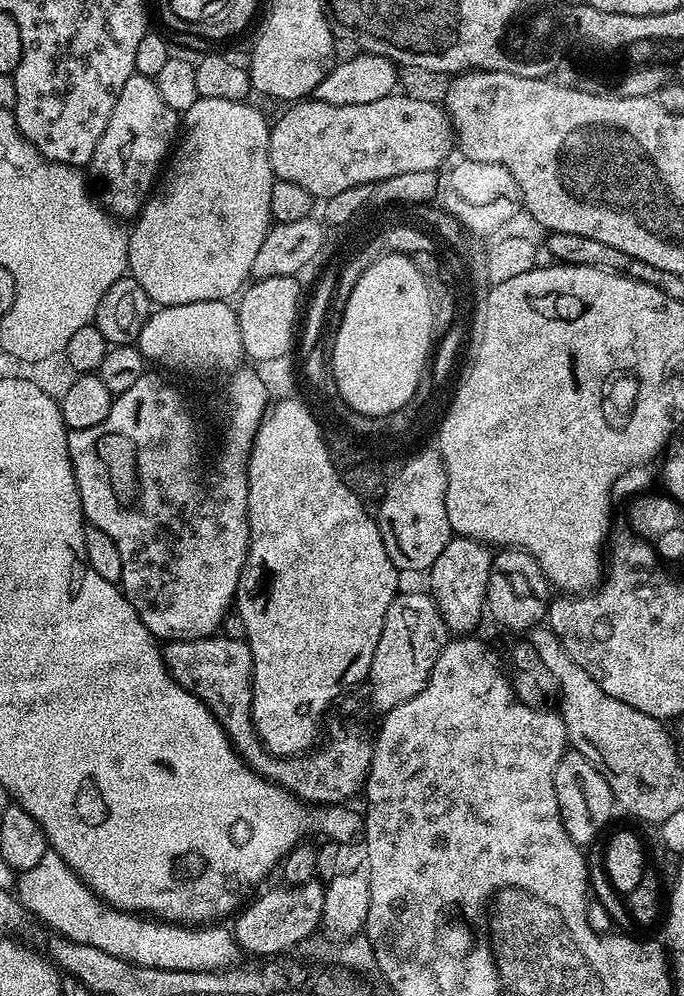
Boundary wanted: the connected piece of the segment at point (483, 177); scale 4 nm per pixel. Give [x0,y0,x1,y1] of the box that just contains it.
[438,159,522,238]

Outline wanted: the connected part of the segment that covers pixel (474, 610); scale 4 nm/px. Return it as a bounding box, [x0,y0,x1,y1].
[430,535,494,634]

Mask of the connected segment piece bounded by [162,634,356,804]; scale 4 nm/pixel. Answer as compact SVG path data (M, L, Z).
M223 634L197 640L170 640L163 645L162 651L168 672L216 715L217 722L228 733L241 758L249 765L253 764L257 768L253 769L261 777L287 788L293 796L299 796L301 801L309 804L344 804L351 801L356 788L348 784L342 741L336 740L321 752L313 751L303 758L281 758L265 750L252 717L252 651L247 640L235 640Z

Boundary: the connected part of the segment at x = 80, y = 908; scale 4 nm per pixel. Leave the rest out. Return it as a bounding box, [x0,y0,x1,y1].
[14,850,242,970]

